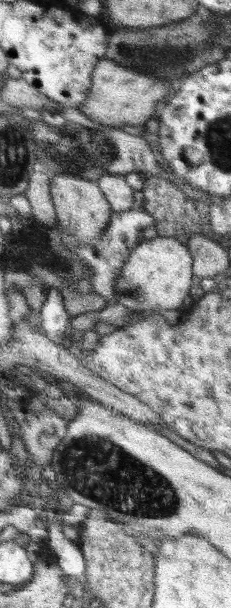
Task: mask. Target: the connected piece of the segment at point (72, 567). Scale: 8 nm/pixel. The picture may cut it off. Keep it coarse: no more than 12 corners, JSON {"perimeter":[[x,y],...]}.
{"perimeter":[[60,522],[47,525],[47,545],[66,575],[83,579],[86,560]]}

